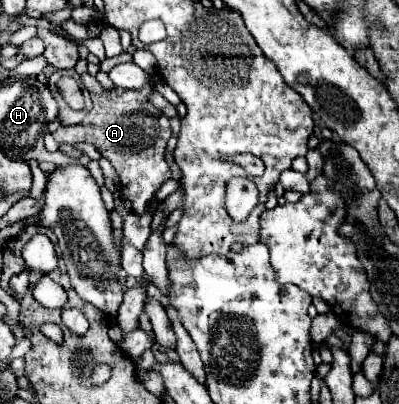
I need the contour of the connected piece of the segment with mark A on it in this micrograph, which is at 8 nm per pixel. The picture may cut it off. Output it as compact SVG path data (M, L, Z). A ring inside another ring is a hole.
M90 73L82 75L82 83L92 95L94 107L86 119L78 125L58 127L52 135L58 143L92 143L102 157L106 157L120 177L120 195L130 201L136 215L144 215L152 199L156 197L160 185L170 179L170 169L164 161L164 149L172 135L170 119L162 115L154 105L150 105L148 95L154 91L152 85L146 85L138 91L132 89L102 89L96 77Z

